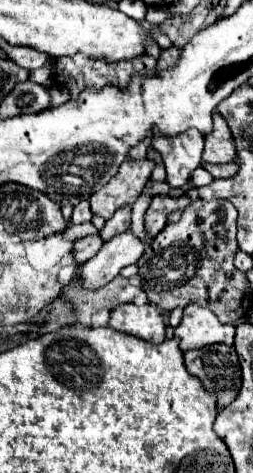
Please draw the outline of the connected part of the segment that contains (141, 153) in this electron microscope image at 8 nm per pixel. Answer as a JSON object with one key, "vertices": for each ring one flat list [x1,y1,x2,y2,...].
{"vertices":[[149,133,143,141,139,141,135,147,131,147,131,149,129,149,127,157,129,157,129,159,145,159,145,149,149,147,149,141,151,141,151,139,153,139,153,135]]}

